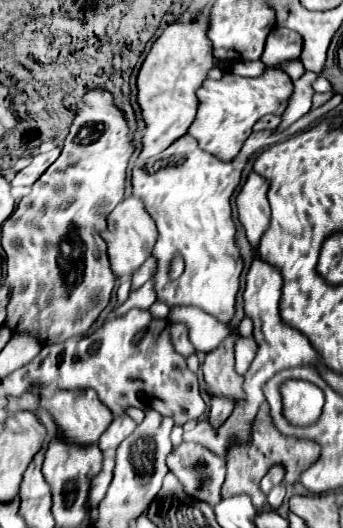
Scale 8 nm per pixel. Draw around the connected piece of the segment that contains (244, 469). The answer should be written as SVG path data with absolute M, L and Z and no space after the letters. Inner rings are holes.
M263 403L255 421L253 421L253 439L247 445L235 445L227 453L227 479L223 483L223 495L231 497L237 493L245 493L253 499L253 505L261 509L265 505L265 495L259 487L263 475L273 467L273 465L283 465L285 467L284 483L293 485L299 481L299 473L307 469L313 461L319 457L319 445L311 439L299 439L299 437L287 437L275 429L275 423L271 421L269 415L269 405Z

